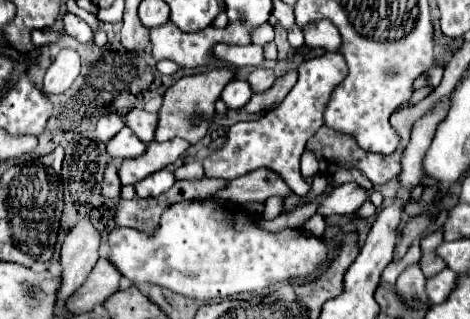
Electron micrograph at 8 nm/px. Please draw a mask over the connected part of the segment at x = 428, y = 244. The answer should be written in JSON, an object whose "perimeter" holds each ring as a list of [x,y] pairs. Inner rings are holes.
{"perimeter":[[[443,226],[421,240],[421,262],[419,262],[419,266],[427,278],[433,278],[435,274],[439,274],[441,270],[447,268],[445,260],[441,256],[437,256],[437,248],[441,246],[441,242],[443,242]]]}

